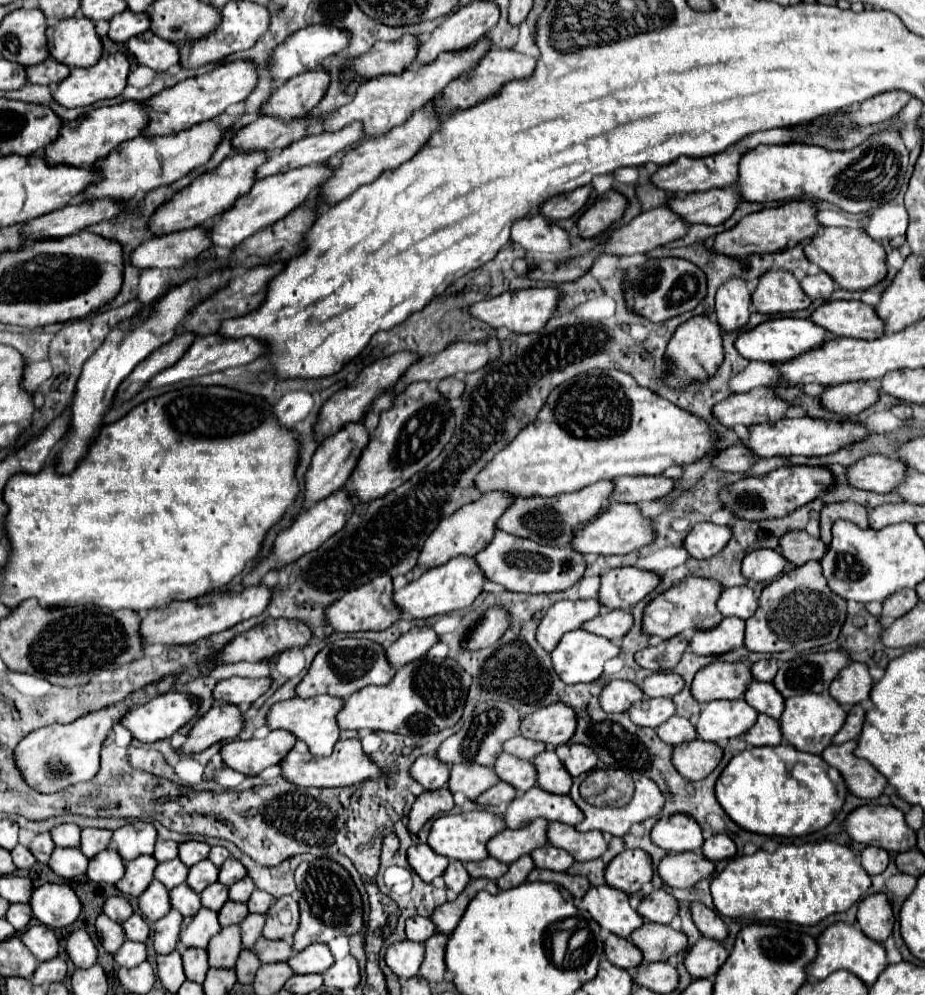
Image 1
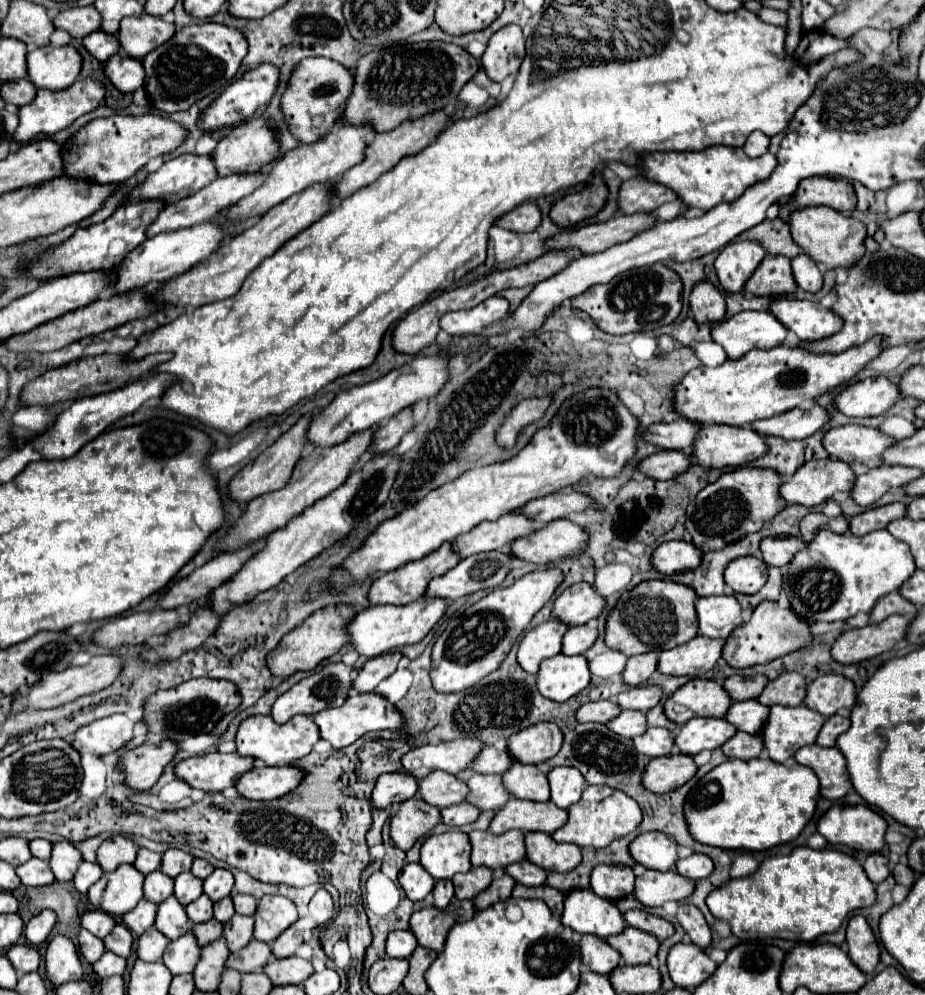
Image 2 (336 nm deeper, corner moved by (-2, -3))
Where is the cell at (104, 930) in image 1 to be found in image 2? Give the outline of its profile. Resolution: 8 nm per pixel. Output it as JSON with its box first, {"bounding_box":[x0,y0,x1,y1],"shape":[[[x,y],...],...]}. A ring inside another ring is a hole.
{"bounding_box":[79,930,105,964],"shape":[[[89,930],[79,932],[79,948],[81,948],[81,954],[87,958],[87,962],[91,962],[91,964],[95,964],[99,960],[99,956],[105,952],[103,940],[97,938],[95,934],[91,934]]]}

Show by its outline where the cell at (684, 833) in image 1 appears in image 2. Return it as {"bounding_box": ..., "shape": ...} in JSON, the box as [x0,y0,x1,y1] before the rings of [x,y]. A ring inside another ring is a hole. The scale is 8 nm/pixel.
{"bounding_box":[629,832,679,870],"shape":[[[663,832],[639,834],[629,844],[631,856],[639,864],[643,864],[645,868],[653,868],[653,870],[671,870],[671,868],[675,868],[675,864],[679,860],[677,848],[679,848],[679,844]]]}

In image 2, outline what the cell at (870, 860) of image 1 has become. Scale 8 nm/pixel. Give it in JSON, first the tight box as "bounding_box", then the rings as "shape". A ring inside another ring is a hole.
{"bounding_box":[863,854,889,884],"shape":[[[869,854],[863,868],[865,868],[869,880],[875,884],[883,882],[889,876],[889,860],[883,854]]]}

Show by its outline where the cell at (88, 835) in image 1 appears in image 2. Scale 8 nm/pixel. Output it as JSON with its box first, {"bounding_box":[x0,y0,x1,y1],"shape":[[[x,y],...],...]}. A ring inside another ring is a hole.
{"bounding_box":[49,842,83,882],"shape":[[[57,842],[53,846],[53,854],[51,854],[51,860],[49,860],[57,882],[73,880],[75,870],[77,870],[81,860],[83,860],[81,852],[71,842]]]}

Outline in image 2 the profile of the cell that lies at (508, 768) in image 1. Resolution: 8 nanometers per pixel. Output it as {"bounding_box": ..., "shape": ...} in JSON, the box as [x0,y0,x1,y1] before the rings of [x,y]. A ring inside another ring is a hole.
{"bounding_box":[467,774,511,810],"shape":[[[473,774],[467,784],[471,790],[467,802],[481,810],[499,810],[511,798],[499,774]]]}

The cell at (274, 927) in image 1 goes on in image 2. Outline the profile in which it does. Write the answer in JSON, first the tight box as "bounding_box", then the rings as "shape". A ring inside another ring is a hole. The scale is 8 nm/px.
{"bounding_box":[255,896,297,944],"shape":[[[263,896],[255,912],[255,940],[271,944],[297,920],[295,904],[285,896]]]}

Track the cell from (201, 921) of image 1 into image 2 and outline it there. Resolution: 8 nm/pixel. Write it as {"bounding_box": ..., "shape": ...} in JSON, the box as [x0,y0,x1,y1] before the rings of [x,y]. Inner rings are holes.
{"bounding_box":[163,932,201,974],"shape":[[[187,932],[181,938],[169,942],[163,954],[163,962],[171,970],[171,974],[193,972],[199,962],[199,952],[201,952],[201,946],[195,942],[195,934]]]}

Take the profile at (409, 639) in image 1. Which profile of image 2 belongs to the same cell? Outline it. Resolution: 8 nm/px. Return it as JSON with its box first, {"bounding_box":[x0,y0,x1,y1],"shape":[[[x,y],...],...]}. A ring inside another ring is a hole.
{"bounding_box":[353,652,403,692],"shape":[[[387,652],[387,654],[381,654],[379,658],[369,658],[365,666],[359,670],[353,688],[359,692],[373,692],[381,680],[389,678],[395,672],[397,662],[401,658],[403,658],[401,652]]]}

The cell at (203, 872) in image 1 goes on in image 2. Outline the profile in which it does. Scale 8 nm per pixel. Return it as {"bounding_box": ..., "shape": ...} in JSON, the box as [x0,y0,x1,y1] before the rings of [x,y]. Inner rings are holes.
{"bounding_box":[175,872,203,906],"shape":[[[183,872],[175,878],[175,896],[177,900],[187,906],[203,894],[203,880],[195,878],[191,872]]]}

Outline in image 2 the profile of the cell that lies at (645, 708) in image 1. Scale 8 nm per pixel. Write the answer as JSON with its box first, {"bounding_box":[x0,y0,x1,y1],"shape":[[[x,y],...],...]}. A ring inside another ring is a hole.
{"bounding_box":[607,710,647,738],"shape":[[[623,710],[617,718],[607,722],[607,726],[619,736],[635,738],[647,730],[647,718],[641,710]]]}

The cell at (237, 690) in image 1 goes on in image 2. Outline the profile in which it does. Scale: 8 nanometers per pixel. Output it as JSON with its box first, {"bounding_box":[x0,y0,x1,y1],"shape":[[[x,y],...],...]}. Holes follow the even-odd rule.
{"bounding_box":[145,678,239,742],"shape":[[[195,678],[187,680],[171,690],[161,690],[153,694],[145,704],[145,724],[151,734],[165,734],[167,738],[181,742],[187,736],[211,732],[221,716],[239,708],[239,690],[233,682],[223,682],[215,678]]]}

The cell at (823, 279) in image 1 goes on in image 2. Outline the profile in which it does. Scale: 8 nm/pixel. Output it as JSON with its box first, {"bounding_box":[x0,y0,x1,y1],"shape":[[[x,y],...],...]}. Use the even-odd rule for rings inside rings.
{"bounding_box":[791,254,823,292],"shape":[[[799,254],[791,260],[793,266],[793,276],[799,288],[803,288],[805,292],[819,292],[823,286],[823,274],[819,272],[817,264],[807,256],[807,254]]]}

